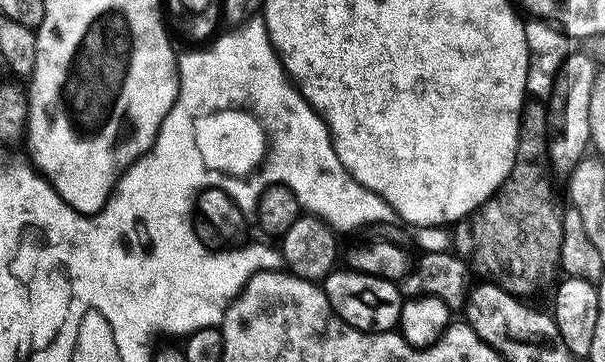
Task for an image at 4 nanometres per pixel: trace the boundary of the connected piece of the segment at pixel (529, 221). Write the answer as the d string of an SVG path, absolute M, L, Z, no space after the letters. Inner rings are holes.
M539 99L526 102L519 116L519 138L517 155L511 168L511 174L501 183L498 192L480 205L468 217L454 226L454 252L467 263L472 274L480 273L492 285L500 285L507 293L520 299L531 299L551 280L556 280L555 273L560 272L559 256L561 255L561 231L563 230L564 206L555 198L555 185L551 182L547 159L547 142L549 140L549 118L546 104Z

